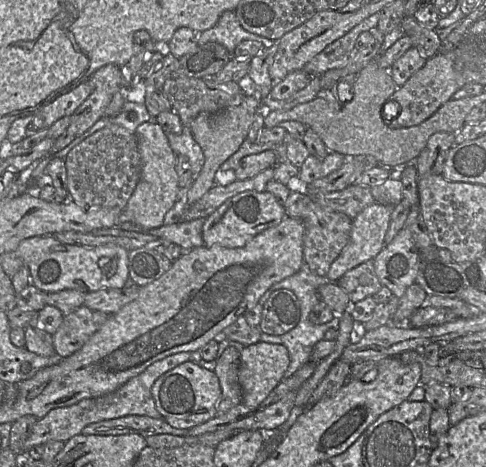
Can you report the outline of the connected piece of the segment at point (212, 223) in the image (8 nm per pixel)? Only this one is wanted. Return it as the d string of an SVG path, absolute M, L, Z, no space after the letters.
M245 191L226 200L205 219L202 238L206 247L213 245L227 248L243 247L260 232L278 225L285 216L284 205L269 191Z

